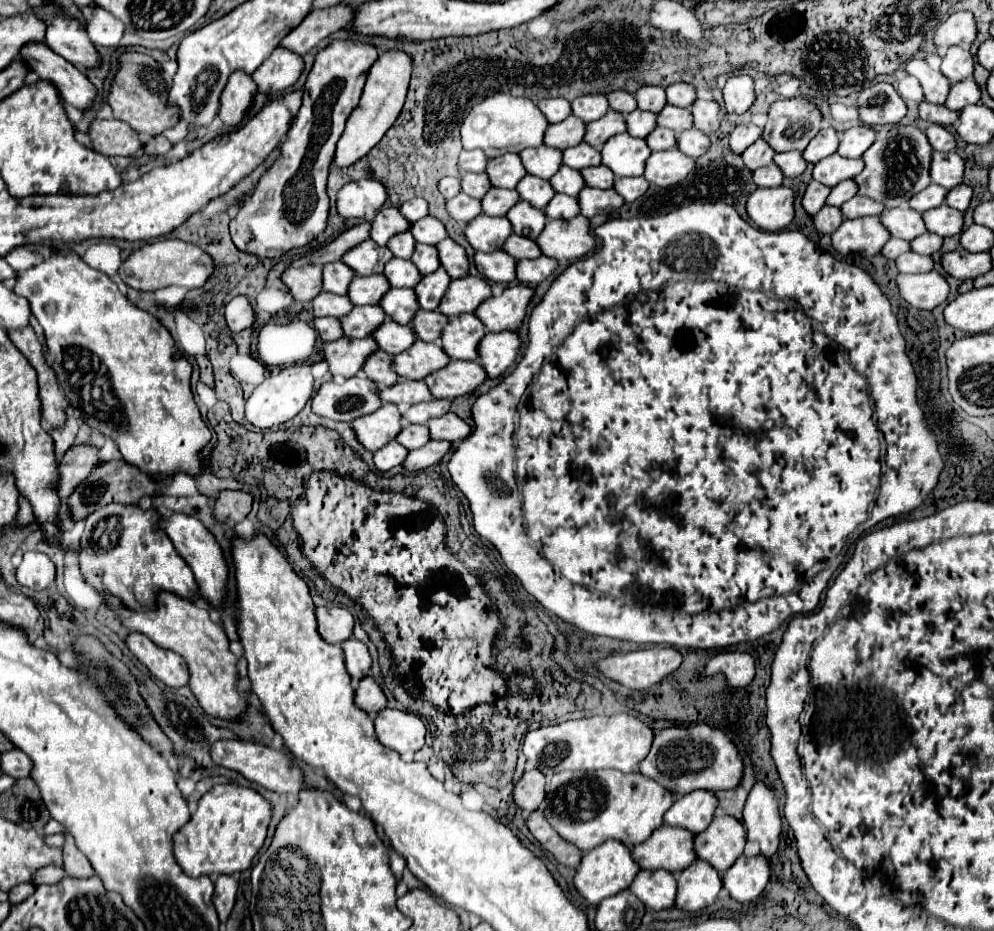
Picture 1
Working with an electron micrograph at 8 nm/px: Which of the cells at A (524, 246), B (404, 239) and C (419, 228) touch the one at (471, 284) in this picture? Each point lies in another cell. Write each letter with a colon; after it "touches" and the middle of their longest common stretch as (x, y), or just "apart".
A: apart
B: apart
C: apart

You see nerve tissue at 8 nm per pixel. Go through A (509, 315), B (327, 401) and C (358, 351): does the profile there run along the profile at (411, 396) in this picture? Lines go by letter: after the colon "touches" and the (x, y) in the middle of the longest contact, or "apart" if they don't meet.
A: apart
B: touches (380, 397)
C: apart

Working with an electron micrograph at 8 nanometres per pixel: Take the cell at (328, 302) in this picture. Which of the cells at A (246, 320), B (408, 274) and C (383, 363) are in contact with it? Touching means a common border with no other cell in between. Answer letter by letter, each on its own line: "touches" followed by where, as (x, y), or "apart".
A: apart
B: apart
C: apart

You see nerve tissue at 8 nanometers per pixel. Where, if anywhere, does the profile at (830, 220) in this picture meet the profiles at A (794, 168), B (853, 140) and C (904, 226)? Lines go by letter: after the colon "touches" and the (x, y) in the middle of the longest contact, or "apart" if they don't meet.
A: apart
B: apart
C: apart

